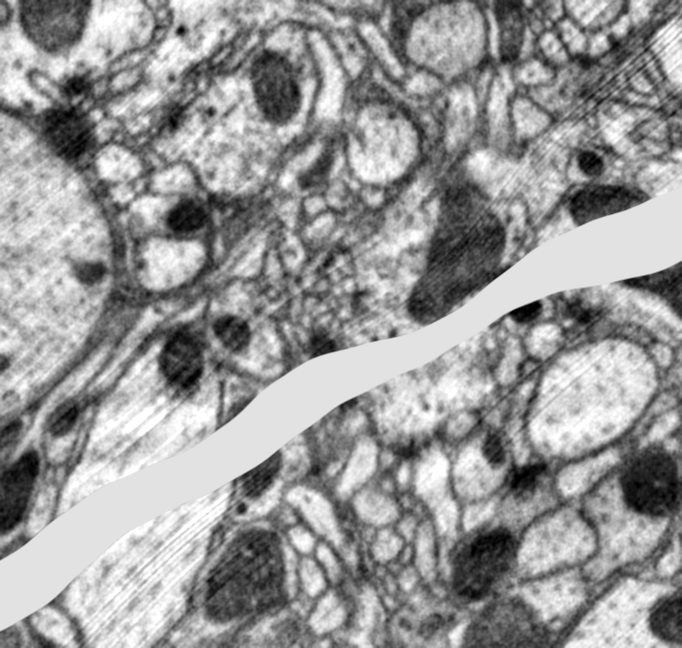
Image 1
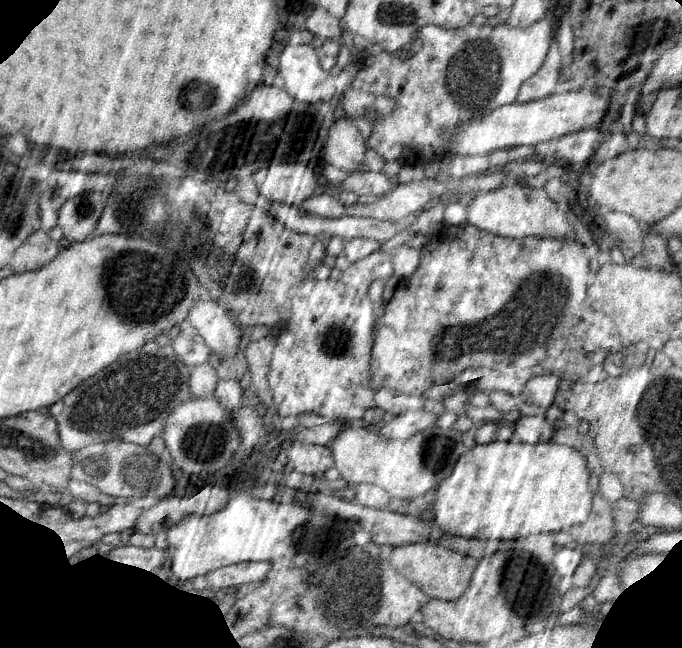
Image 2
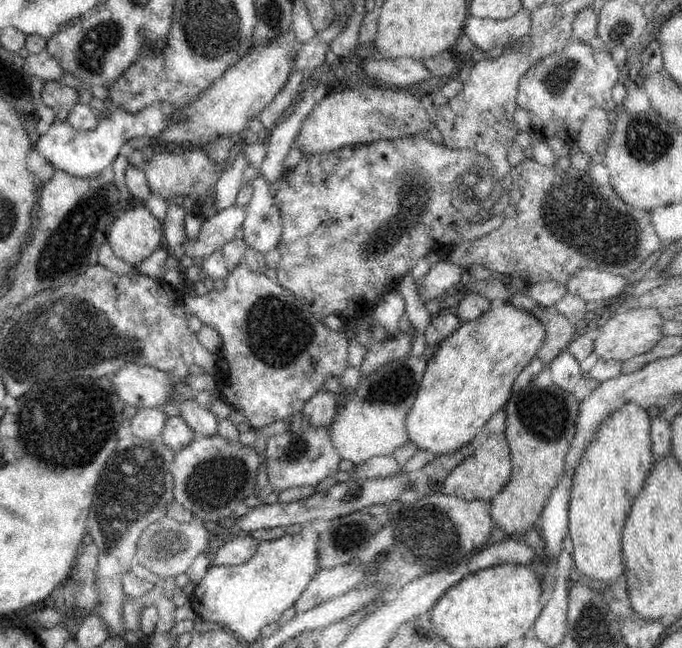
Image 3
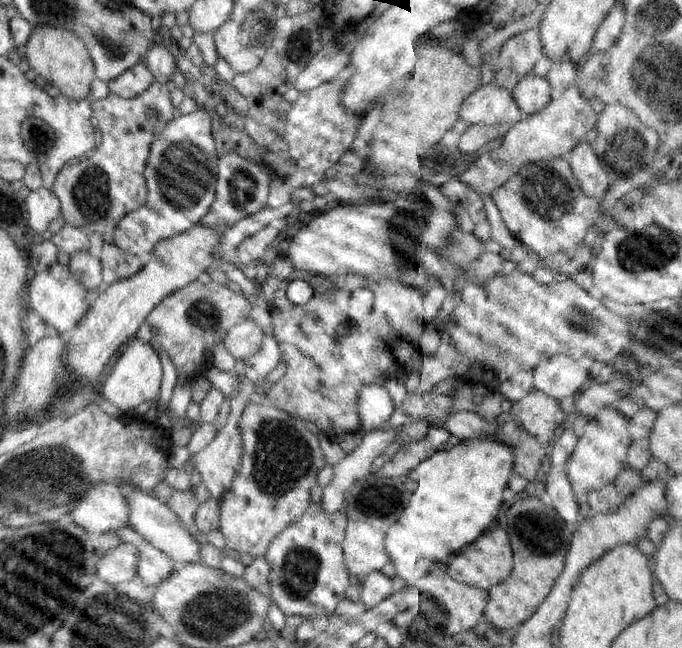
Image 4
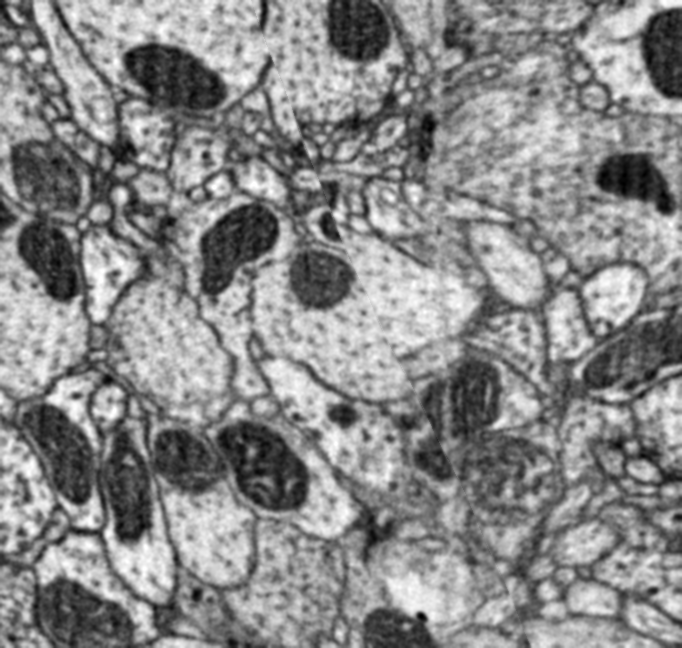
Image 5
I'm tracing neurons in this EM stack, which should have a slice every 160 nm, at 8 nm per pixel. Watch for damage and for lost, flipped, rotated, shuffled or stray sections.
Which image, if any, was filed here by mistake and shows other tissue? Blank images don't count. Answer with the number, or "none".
5

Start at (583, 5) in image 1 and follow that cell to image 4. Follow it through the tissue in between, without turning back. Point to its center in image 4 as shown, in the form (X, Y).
(570, 20)

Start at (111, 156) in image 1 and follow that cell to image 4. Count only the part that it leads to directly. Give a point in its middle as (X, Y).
(61, 301)

